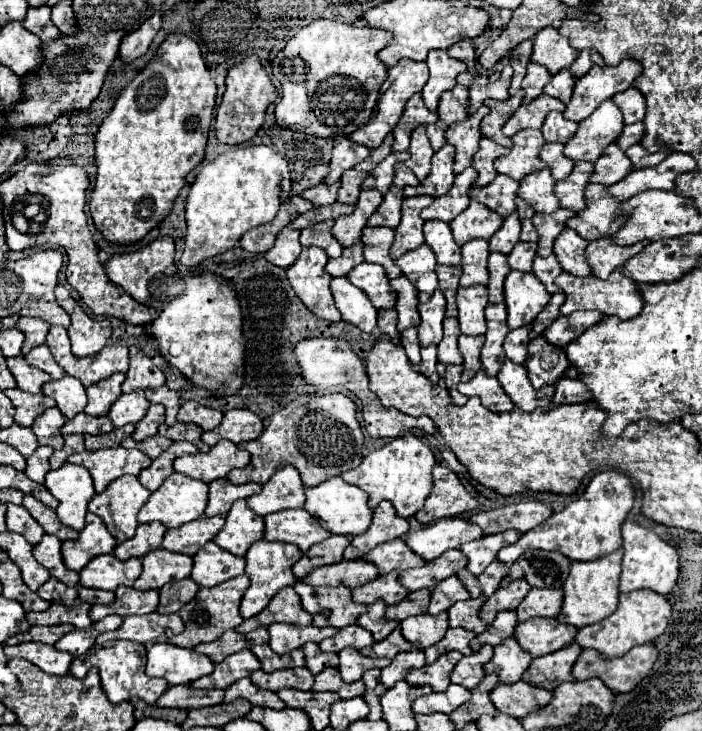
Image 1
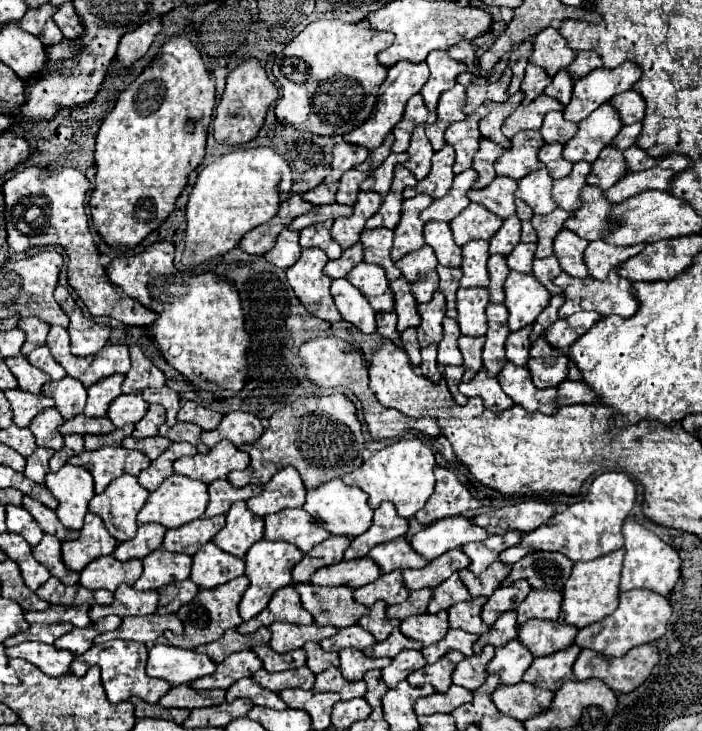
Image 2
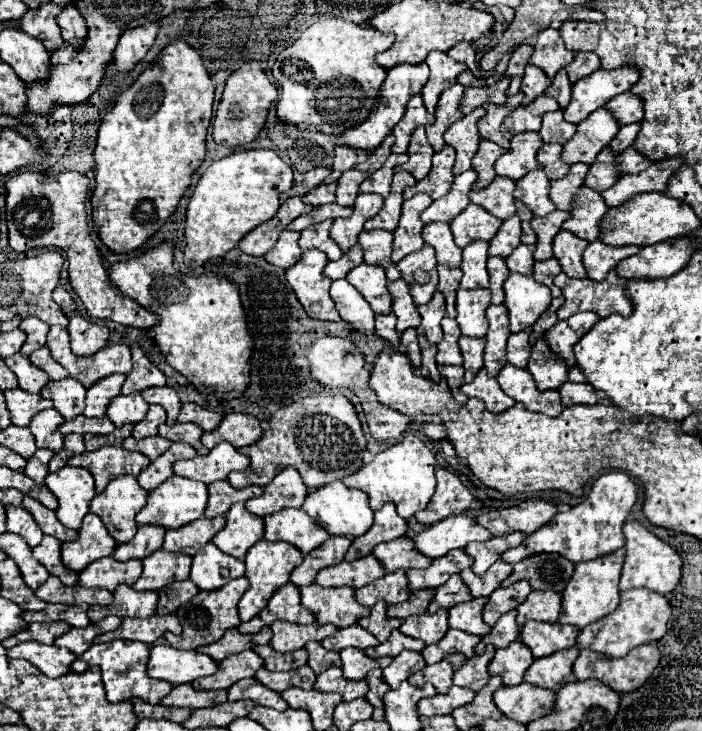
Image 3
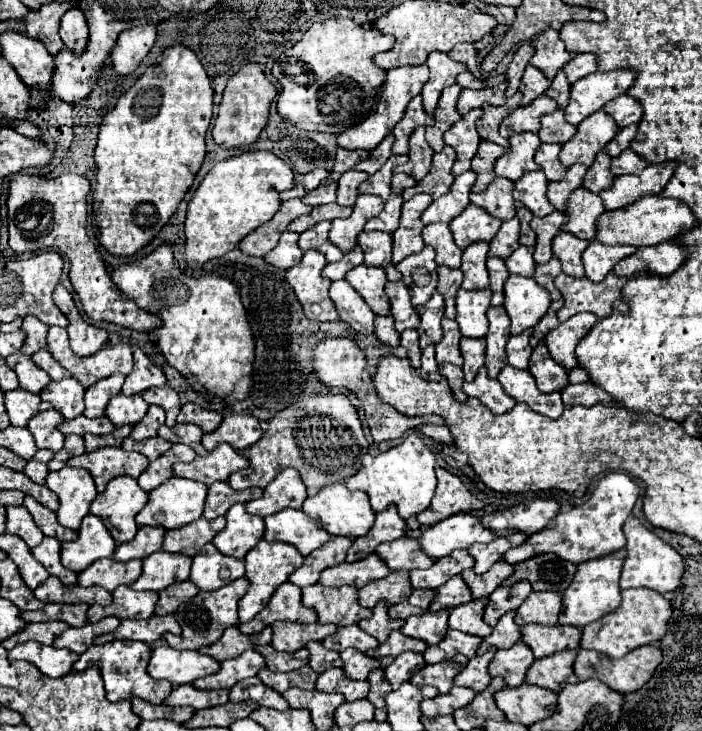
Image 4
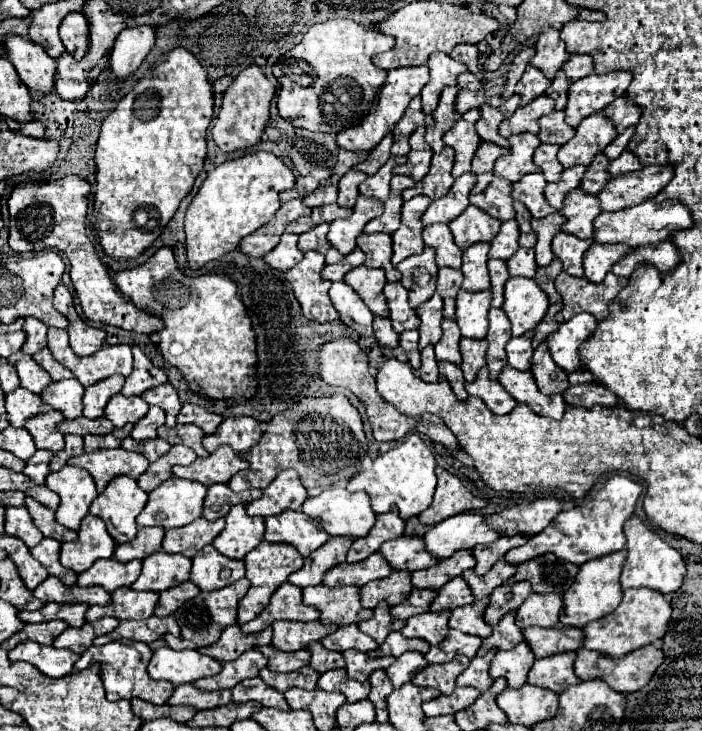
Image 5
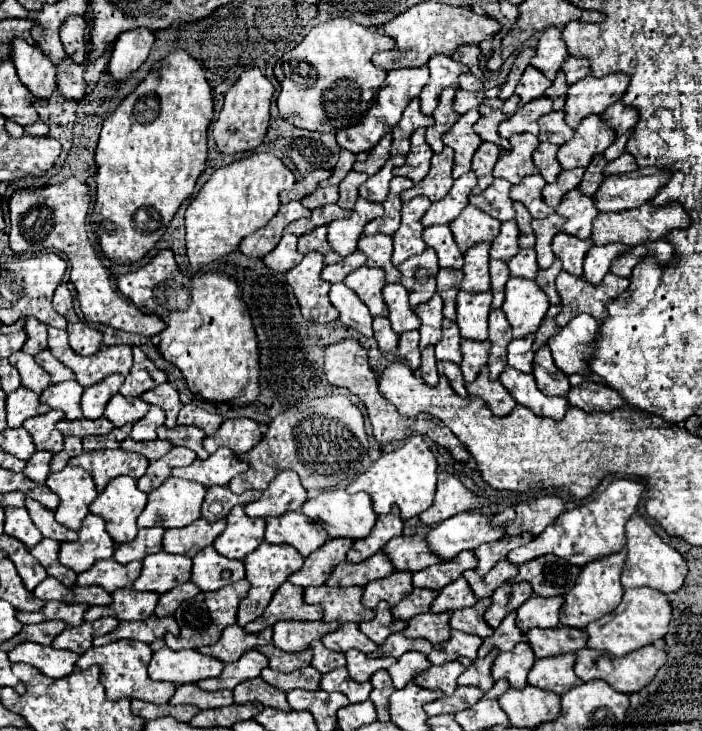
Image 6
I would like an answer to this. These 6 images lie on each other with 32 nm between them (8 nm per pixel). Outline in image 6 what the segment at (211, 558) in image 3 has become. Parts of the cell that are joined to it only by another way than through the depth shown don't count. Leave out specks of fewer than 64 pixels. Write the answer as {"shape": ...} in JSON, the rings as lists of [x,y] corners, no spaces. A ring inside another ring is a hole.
{"shape":[[[214,546],[202,548],[194,556],[192,582],[200,590],[218,590],[244,578],[244,564],[240,560],[230,560],[220,556]]]}

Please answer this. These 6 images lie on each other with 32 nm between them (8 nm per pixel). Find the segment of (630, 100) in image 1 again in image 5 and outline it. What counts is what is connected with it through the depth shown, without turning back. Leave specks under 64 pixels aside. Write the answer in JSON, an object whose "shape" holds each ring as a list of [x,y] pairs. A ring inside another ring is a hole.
{"shape":[[[616,98],[608,108],[604,108],[604,116],[612,120],[618,134],[622,134],[628,126],[636,126],[640,120],[640,108],[636,104],[628,104],[626,98]]]}

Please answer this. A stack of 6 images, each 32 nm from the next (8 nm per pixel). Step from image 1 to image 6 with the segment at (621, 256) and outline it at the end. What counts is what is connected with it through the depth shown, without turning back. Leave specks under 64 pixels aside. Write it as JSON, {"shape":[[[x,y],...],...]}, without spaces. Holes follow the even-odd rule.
{"shape":[[[606,244],[606,246],[592,246],[584,258],[584,280],[590,284],[600,284],[604,274],[608,272],[612,260],[626,252],[628,246],[624,244]]]}

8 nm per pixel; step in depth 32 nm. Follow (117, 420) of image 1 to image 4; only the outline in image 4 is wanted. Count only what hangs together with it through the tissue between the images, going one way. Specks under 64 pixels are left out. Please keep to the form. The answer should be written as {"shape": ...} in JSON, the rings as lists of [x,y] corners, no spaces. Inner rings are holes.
{"shape":[[[116,394],[106,406],[106,416],[116,428],[124,424],[140,422],[146,416],[146,412],[148,412],[148,404],[140,394],[134,394],[134,396]]]}

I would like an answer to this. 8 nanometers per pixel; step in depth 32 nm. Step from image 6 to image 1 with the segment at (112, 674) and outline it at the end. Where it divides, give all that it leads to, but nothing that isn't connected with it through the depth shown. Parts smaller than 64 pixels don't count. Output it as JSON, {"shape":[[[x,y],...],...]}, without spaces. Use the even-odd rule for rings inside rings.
{"shape":[[[112,640],[112,642],[116,642],[116,644],[110,648],[92,648],[88,654],[74,658],[72,666],[70,666],[70,674],[76,678],[84,678],[88,674],[88,670],[92,666],[96,666],[100,670],[102,688],[110,702],[124,702],[124,700],[138,696],[148,704],[156,704],[156,700],[168,690],[168,682],[146,676],[146,672],[144,672],[146,646],[142,646],[138,642],[128,642],[128,640]]]}

